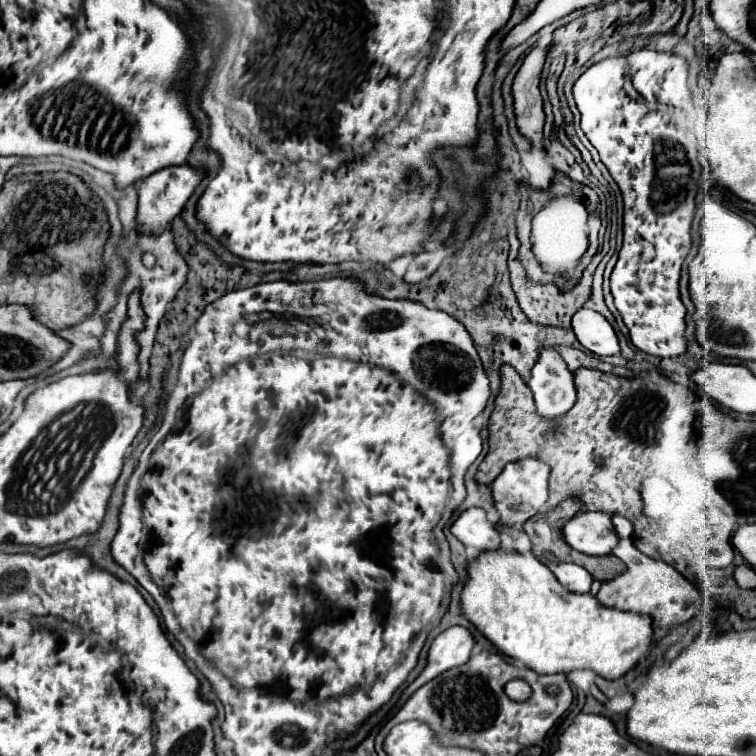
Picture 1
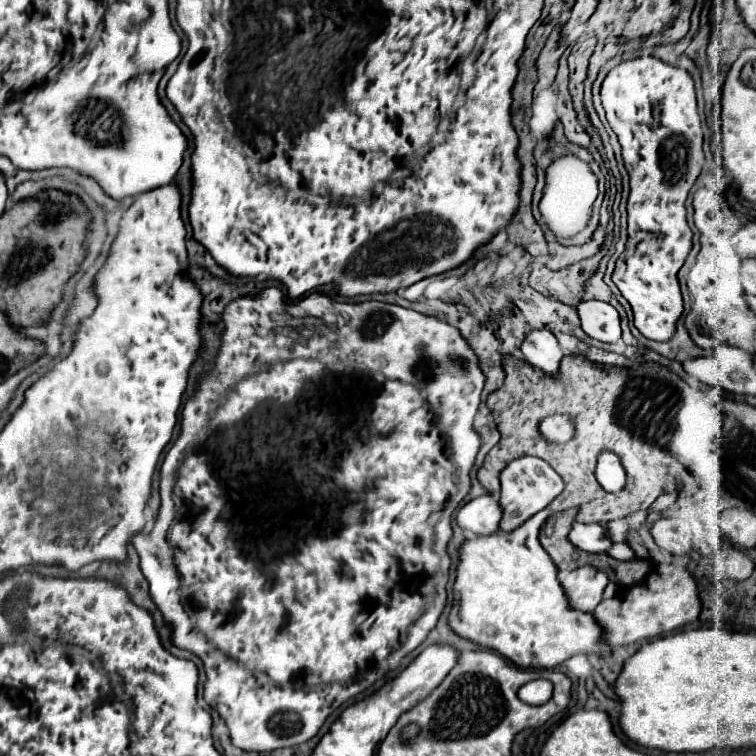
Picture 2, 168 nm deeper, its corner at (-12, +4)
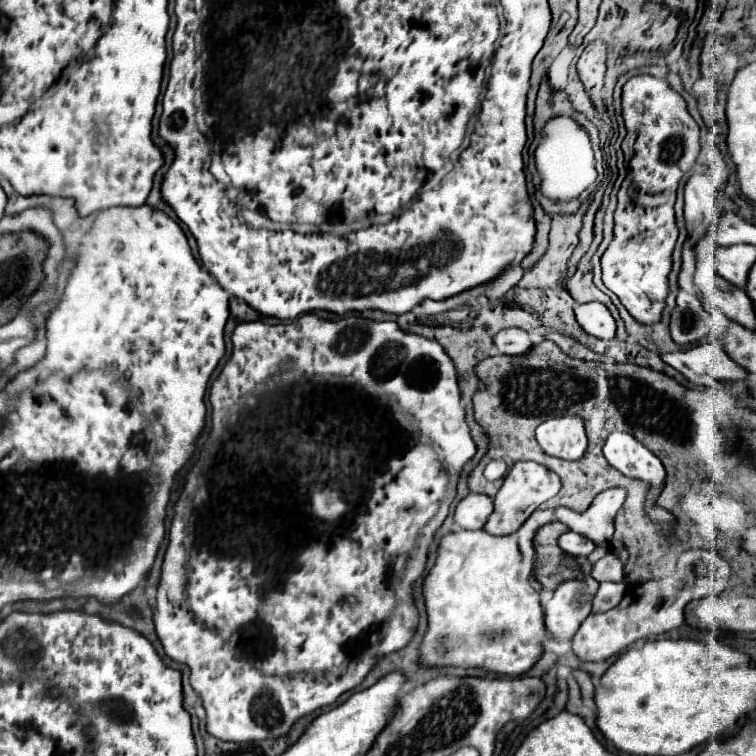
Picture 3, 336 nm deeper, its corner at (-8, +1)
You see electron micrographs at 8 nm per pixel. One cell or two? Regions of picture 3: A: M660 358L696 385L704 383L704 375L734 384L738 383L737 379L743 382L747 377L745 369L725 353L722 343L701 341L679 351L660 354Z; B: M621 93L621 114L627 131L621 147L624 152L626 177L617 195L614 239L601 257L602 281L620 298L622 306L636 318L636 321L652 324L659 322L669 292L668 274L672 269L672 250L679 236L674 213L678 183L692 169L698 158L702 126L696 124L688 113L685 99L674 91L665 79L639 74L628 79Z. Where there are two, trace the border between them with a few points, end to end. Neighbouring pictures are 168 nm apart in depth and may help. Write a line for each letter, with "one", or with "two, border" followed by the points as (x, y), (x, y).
A: one
B: one

